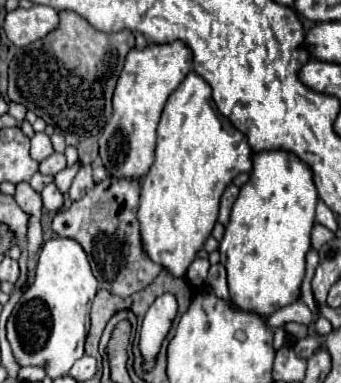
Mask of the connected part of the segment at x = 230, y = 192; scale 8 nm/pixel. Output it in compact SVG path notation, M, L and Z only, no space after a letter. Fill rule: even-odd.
M231 183L231 185L225 189L223 197L221 197L221 207L219 207L219 223L227 225L227 221L229 221L229 213L231 213L231 205L235 203L237 195L239 195L239 187Z

